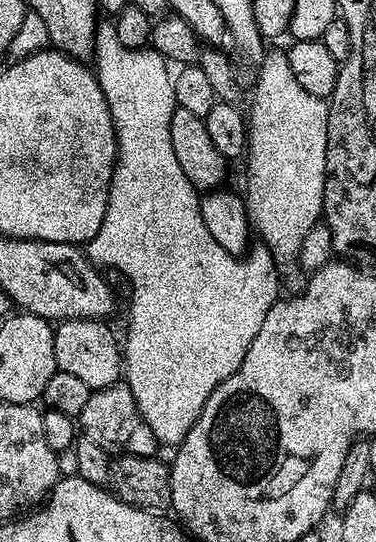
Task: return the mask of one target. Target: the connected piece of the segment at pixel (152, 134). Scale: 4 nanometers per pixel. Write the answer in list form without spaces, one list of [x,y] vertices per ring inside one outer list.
[[[100,23],[96,26],[95,61],[94,72],[102,87],[102,95],[106,95],[108,100],[112,122],[116,128],[116,166],[112,172],[112,182],[108,188],[104,222],[102,227],[98,227],[98,235],[94,235],[94,239],[86,242],[86,256],[97,267],[118,268],[129,277],[133,287],[130,300],[132,310],[128,313],[128,338],[123,338],[122,341],[124,359],[122,377],[130,387],[134,403],[138,407],[146,427],[155,435],[157,442],[161,446],[172,445],[171,447],[176,447],[186,439],[186,435],[190,431],[190,427],[194,427],[198,415],[202,415],[202,407],[206,407],[206,399],[210,399],[213,391],[223,381],[230,379],[230,375],[234,375],[234,371],[238,371],[238,367],[242,367],[242,359],[246,359],[246,351],[250,351],[250,343],[254,339],[254,335],[258,335],[258,327],[262,327],[262,319],[266,319],[266,311],[270,311],[270,307],[276,304],[281,296],[280,282],[282,282],[282,276],[276,269],[276,263],[267,246],[261,243],[253,244],[243,257],[238,258],[230,255],[230,251],[226,251],[226,247],[221,247],[214,240],[214,235],[210,235],[210,231],[206,231],[206,223],[202,223],[202,211],[200,210],[201,194],[192,188],[190,179],[186,179],[186,175],[182,175],[182,167],[178,164],[178,158],[174,156],[174,146],[170,144],[170,119],[178,106],[172,86],[174,77],[171,72],[168,74],[169,62],[164,59],[161,53],[156,52],[151,47],[131,49],[124,46],[118,40],[118,31],[115,24],[112,23],[108,23],[108,25]]]

